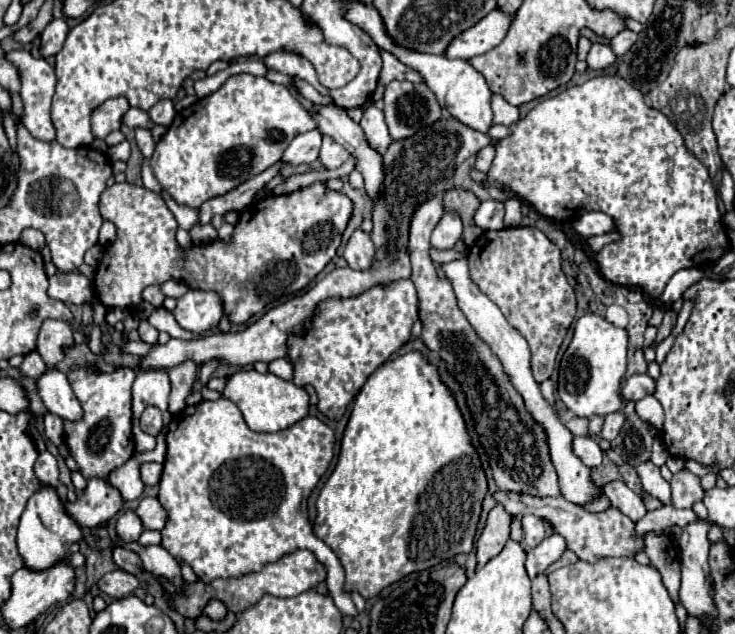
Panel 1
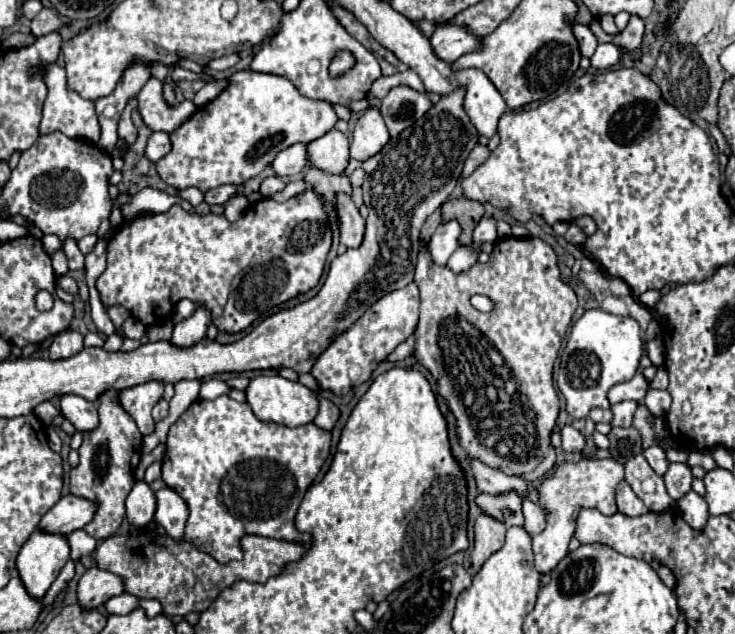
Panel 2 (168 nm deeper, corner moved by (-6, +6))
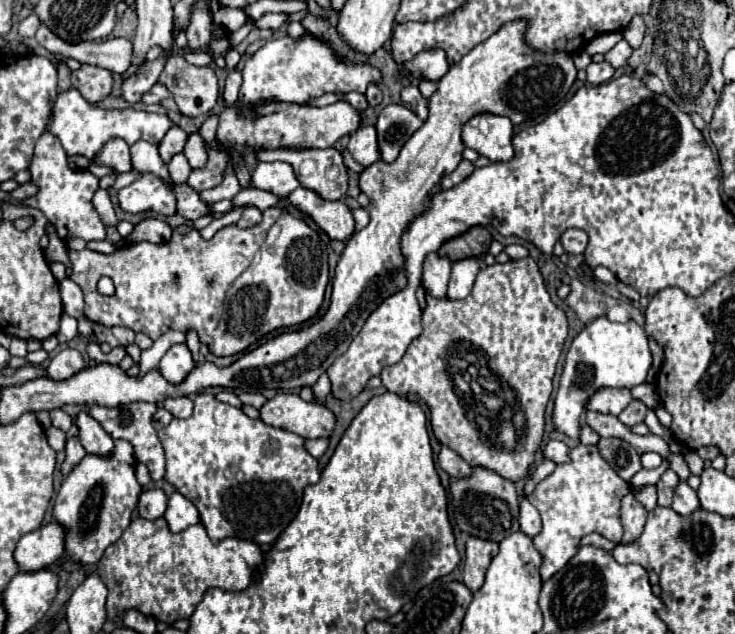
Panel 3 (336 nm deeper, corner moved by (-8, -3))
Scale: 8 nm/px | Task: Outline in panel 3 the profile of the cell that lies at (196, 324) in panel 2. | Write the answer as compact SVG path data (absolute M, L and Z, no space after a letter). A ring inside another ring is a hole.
M172 346L160 360L158 370L160 374L164 374L164 378L168 378L168 382L182 382L184 374L188 374L188 370L192 370L194 362L190 356L188 346Z

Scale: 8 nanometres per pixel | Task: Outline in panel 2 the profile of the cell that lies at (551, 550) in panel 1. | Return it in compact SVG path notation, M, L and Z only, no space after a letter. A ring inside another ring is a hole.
M586 459L580 463L564 463L552 475L548 475L538 491L540 491L540 505L550 511L548 525L540 535L532 537L534 547L534 565L538 573L552 571L568 553L568 543L574 535L574 519L582 505L596 507L604 515L616 513L614 489L624 479L624 467L612 459Z

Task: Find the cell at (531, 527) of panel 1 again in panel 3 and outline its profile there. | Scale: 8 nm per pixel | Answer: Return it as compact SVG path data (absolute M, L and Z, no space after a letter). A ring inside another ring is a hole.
M520 500L520 530L528 536L536 536L542 530L542 522L540 522L540 514L538 510L526 500Z

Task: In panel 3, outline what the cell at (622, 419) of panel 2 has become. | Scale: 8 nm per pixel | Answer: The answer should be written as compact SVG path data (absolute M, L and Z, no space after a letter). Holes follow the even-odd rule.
M632 400L632 402L620 412L618 418L620 418L620 422L626 424L628 428L634 426L634 424L644 422L644 418L646 418L646 406L644 406L644 402L640 402L640 400Z

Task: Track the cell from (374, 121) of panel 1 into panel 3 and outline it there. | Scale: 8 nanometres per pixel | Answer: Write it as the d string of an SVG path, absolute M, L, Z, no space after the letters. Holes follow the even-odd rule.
M362 126L358 132L354 132L350 136L350 142L348 142L348 152L362 166L370 166L372 162L380 160L376 128L374 126Z

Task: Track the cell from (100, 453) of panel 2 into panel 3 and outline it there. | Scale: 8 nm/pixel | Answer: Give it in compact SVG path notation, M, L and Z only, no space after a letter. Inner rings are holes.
M116 440L114 452L110 458L102 458L102 456L92 456L88 454L78 466L74 466L74 470L64 478L54 508L52 508L52 518L54 522L58 522L60 526L64 526L66 536L64 536L64 554L58 560L58 564L62 564L64 560L72 560L76 564L96 564L104 550L116 542L116 538L120 538L120 534L128 528L130 520L132 520L132 510L138 504L138 496L142 492L142 486L136 482L134 476L134 452L132 446L126 440Z

